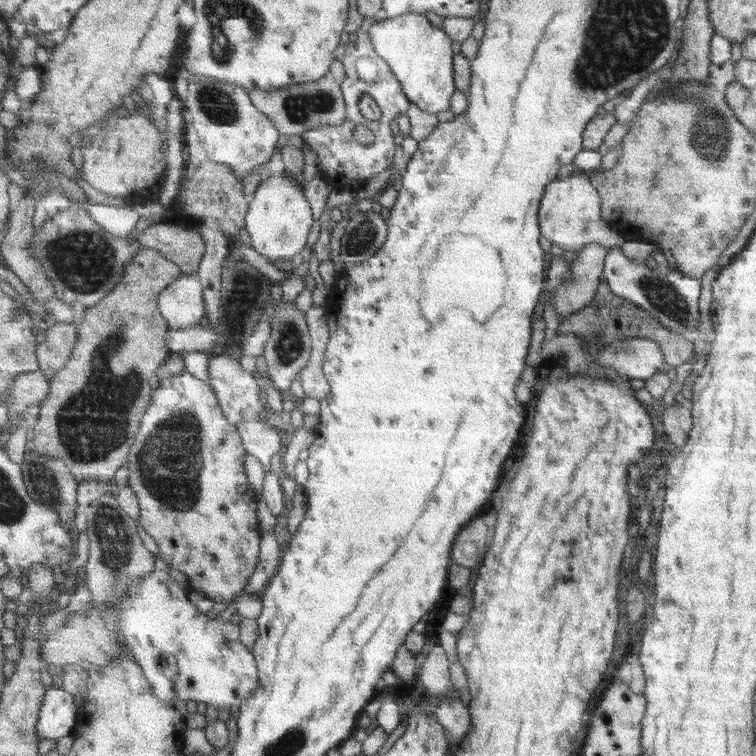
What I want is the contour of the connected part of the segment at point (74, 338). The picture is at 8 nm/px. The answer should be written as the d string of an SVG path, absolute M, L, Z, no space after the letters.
M52 322L45 332L46 340L39 344L39 361L42 369L62 370L72 355L75 354L79 342L79 330L74 325Z

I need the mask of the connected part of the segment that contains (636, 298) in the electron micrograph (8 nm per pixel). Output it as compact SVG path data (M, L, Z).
M613 246L611 250L607 250L602 278L616 296L649 312L666 328L691 341L698 336L697 328L701 322L700 311L698 311L700 280L690 278L680 270L663 272L658 268L649 268L644 261L628 259L622 253L620 246Z

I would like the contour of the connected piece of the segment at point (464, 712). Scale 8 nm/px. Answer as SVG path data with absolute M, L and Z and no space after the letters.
M444 699L440 701L436 711L437 717L448 728L455 742L464 742L466 737L473 732L473 714L470 707L461 699Z

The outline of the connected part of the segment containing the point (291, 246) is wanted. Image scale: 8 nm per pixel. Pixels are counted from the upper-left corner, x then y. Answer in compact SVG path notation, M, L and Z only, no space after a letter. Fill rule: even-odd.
M285 170L282 174L268 175L259 186L247 216L247 232L255 250L273 263L282 259L298 261L308 244L314 222L312 204L308 202L304 188Z

